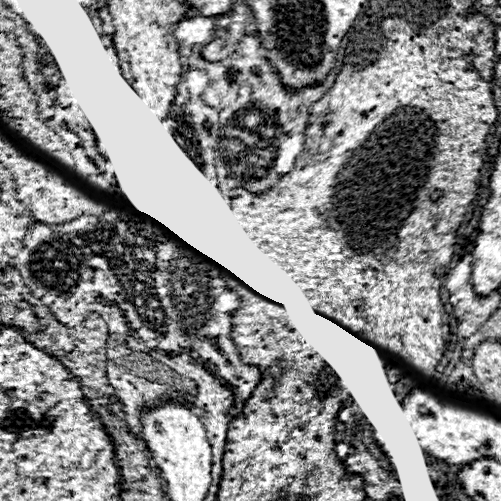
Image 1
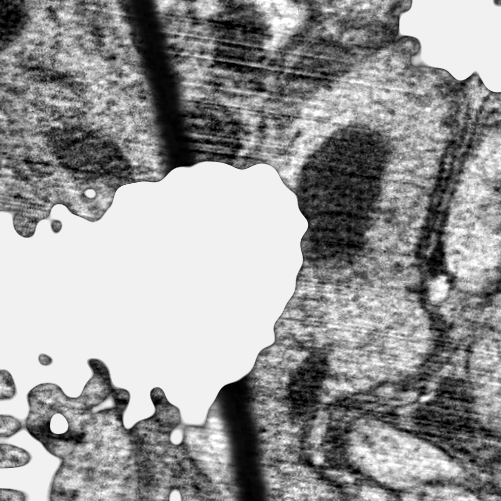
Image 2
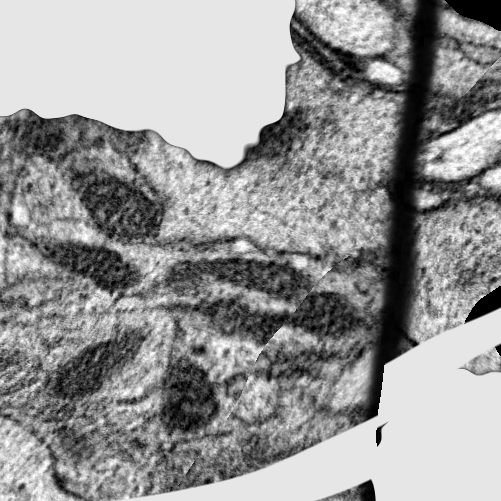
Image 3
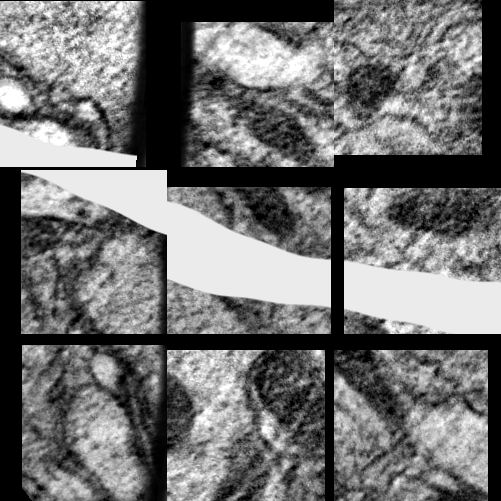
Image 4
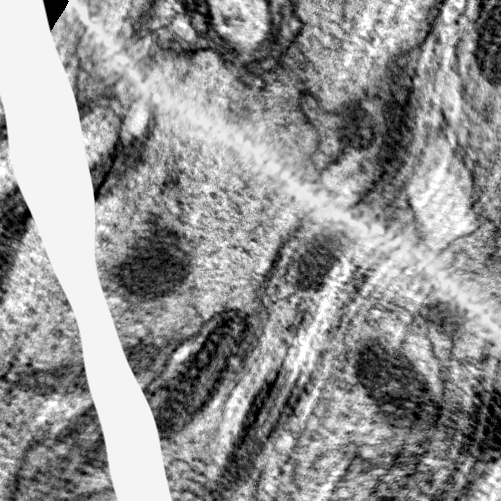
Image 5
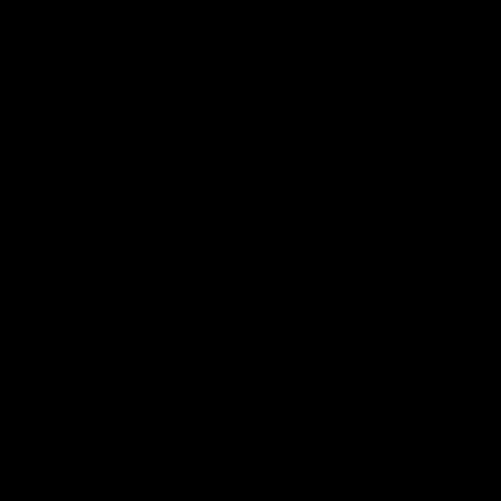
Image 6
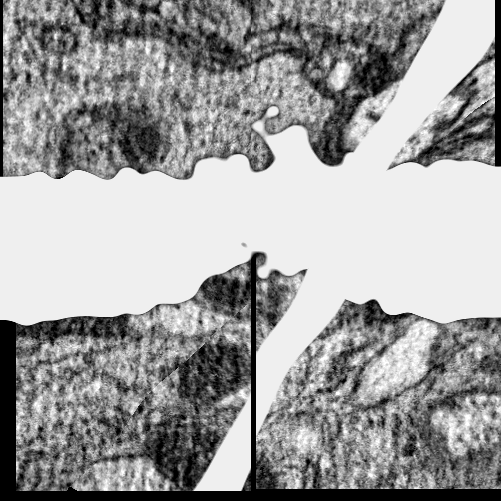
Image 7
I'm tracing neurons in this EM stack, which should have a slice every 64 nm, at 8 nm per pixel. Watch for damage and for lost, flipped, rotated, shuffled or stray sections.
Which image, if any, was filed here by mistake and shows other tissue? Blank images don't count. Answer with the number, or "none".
none

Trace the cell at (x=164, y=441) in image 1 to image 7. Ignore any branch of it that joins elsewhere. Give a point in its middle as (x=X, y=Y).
(x=401, y=365)

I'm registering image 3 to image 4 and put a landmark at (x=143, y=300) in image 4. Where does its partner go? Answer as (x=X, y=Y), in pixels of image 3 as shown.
(x=369, y=136)

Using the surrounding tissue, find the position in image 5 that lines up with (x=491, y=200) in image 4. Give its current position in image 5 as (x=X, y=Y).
(x=451, y=432)

